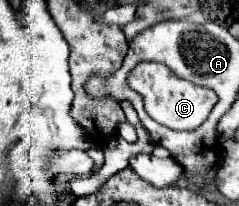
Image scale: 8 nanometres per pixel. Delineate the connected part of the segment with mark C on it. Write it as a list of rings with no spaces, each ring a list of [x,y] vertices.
[[[139,63],[129,73],[129,85],[141,93],[145,101],[145,111],[161,125],[177,131],[191,131],[201,127],[201,123],[207,119],[209,111],[217,103],[217,95],[209,91],[207,87],[197,87],[185,79],[177,79],[165,65],[161,63]]]

